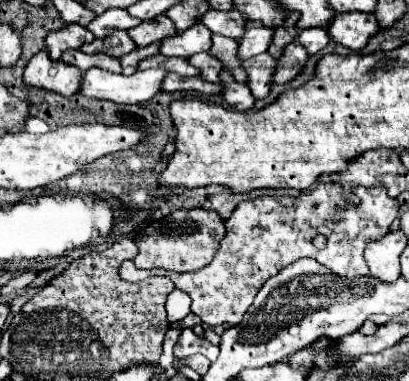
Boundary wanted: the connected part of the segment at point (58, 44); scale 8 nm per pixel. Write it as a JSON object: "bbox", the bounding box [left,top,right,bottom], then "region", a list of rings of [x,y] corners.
{"bbox":[45,24,95,60],"region":[[[71,24],[71,26],[63,28],[63,30],[51,32],[45,38],[47,52],[49,52],[51,60],[61,60],[65,50],[81,48],[85,42],[91,42],[91,40],[95,40],[95,36],[85,26],[79,26],[79,24]]]}

